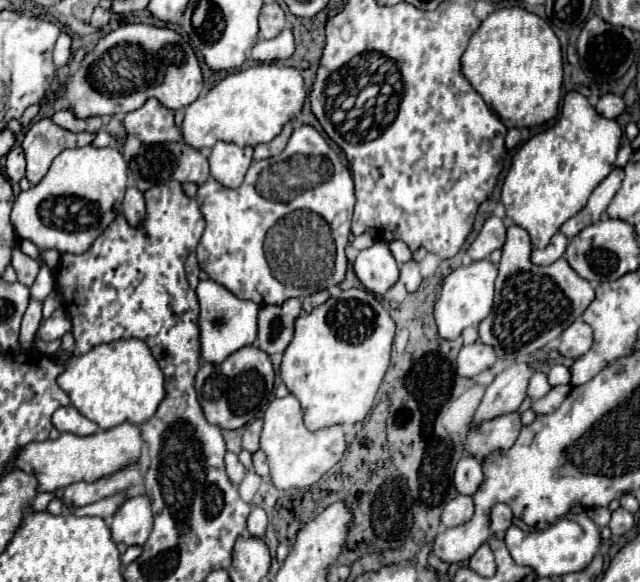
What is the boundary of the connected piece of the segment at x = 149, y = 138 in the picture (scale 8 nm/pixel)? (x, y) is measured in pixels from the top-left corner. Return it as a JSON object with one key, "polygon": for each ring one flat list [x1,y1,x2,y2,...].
{"polygon":[[149,98,139,110,125,114,123,126,127,134,139,138,143,144,181,140,181,132,173,122,173,112,157,98]]}

